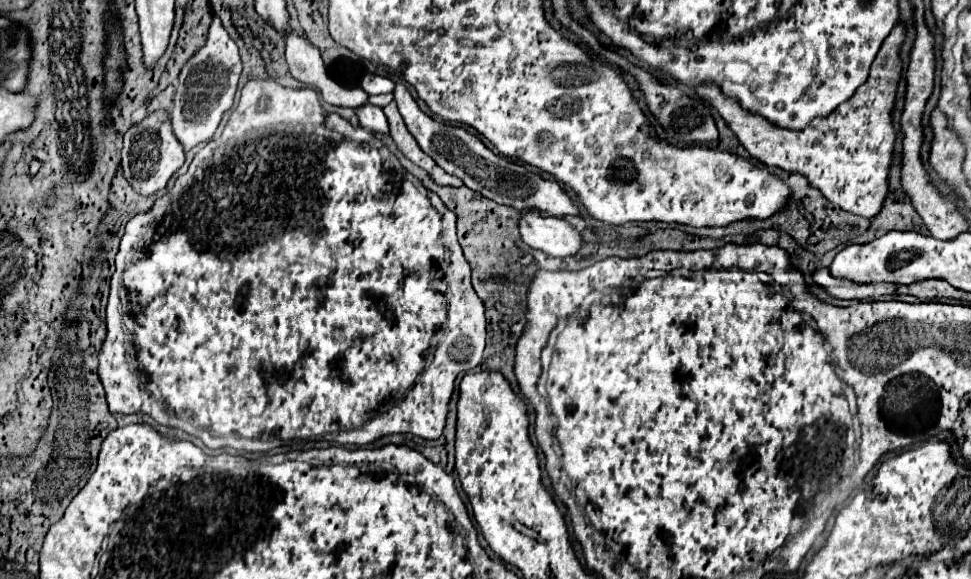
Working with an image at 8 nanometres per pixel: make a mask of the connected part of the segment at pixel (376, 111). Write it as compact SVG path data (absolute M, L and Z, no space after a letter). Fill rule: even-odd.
M366 104L362 108L356 110L358 118L360 118L360 126L368 132L376 132L376 134L384 134L390 136L390 128L388 128L388 118L384 114L382 108L376 108L372 104Z

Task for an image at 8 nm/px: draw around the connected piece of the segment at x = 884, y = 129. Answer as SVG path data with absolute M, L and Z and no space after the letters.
M896 26L884 40L884 46L880 48L876 60L872 62L866 84L860 86L848 102L840 104L838 110L824 118L824 122L816 122L816 126L810 126L804 132L780 130L778 126L764 122L764 118L744 114L744 110L740 110L736 102L720 98L720 90L712 90L712 86L704 86L704 90L696 92L702 98L708 98L708 102L720 112L728 128L738 136L740 144L752 158L760 160L766 166L798 172L806 176L808 182L816 186L834 206L840 206L842 210L864 218L872 218L880 212L888 192L888 164L896 136L890 124L890 112L894 108L894 94L902 72L898 58L902 40L904 28Z

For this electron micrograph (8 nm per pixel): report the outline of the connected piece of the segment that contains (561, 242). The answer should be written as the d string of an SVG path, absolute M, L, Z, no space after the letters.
M522 210L518 226L522 240L530 248L538 248L554 258L576 254L582 244L580 234L564 218L542 216L538 210Z

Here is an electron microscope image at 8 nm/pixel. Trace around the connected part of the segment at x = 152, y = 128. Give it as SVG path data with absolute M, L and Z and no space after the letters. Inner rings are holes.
M154 112L146 116L140 124L132 126L124 134L122 170L124 178L128 178L130 186L138 194L152 196L158 190L164 190L172 174L176 174L182 164L184 164L184 150L180 148L180 142L176 142L176 136L172 134L168 112Z

